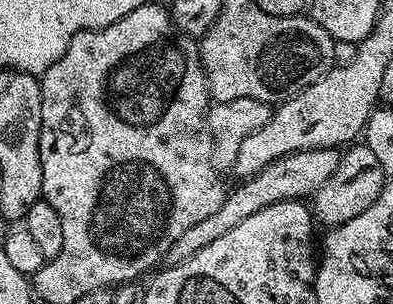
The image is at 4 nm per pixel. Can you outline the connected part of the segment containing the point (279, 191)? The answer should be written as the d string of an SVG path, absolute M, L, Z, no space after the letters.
M330 146L293 152L273 160L273 164L261 168L261 172L257 172L251 178L242 179L238 183L240 186L232 194L230 191L224 197L221 208L217 208L217 212L213 212L213 216L205 216L205 220L197 220L197 224L185 228L185 232L181 232L181 236L173 244L173 248L169 248L165 259L166 265L176 266L189 260L189 256L197 256L197 252L201 252L201 248L205 248L208 244L213 244L213 240L225 236L225 232L229 232L229 228L237 228L237 224L241 224L241 220L246 220L248 216L253 216L253 212L261 212L261 208L269 208L269 204L310 199L325 184L325 180L329 180L329 176L333 176L333 172L337 172L340 157L340 151Z

